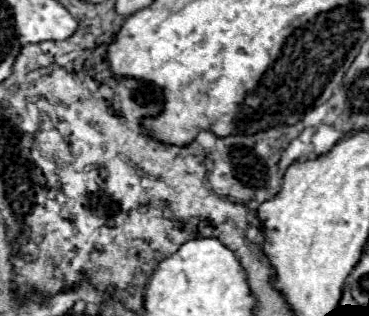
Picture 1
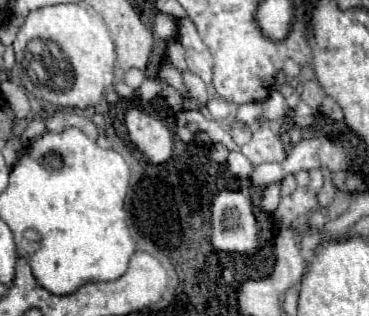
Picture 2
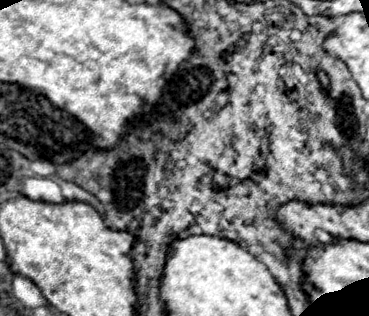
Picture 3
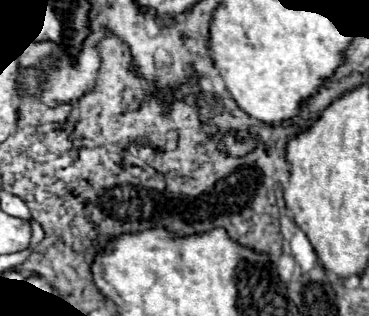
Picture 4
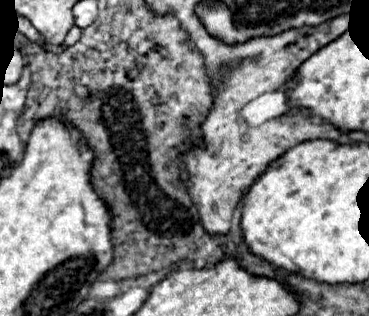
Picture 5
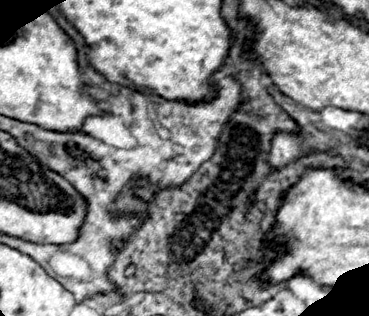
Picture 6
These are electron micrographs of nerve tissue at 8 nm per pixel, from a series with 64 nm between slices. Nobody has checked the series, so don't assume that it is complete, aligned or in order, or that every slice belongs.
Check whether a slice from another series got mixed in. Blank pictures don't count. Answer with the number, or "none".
2

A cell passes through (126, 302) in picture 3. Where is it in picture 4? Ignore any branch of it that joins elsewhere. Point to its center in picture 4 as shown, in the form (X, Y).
(334, 194)

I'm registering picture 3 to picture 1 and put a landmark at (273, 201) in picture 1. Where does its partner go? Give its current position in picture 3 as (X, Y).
(121, 234)

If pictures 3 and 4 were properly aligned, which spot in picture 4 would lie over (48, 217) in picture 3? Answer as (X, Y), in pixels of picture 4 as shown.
(320, 219)

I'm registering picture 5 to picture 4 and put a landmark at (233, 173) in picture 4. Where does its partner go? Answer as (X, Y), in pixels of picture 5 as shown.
(186, 209)

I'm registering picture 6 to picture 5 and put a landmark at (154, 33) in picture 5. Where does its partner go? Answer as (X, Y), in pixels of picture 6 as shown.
(104, 258)

